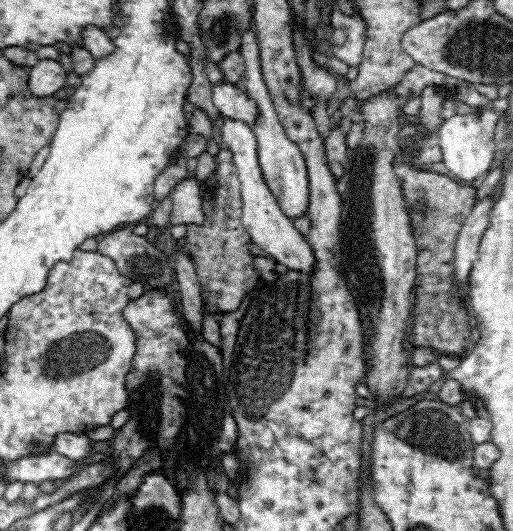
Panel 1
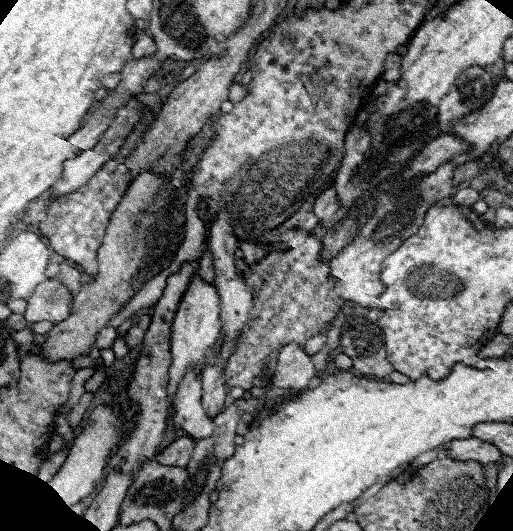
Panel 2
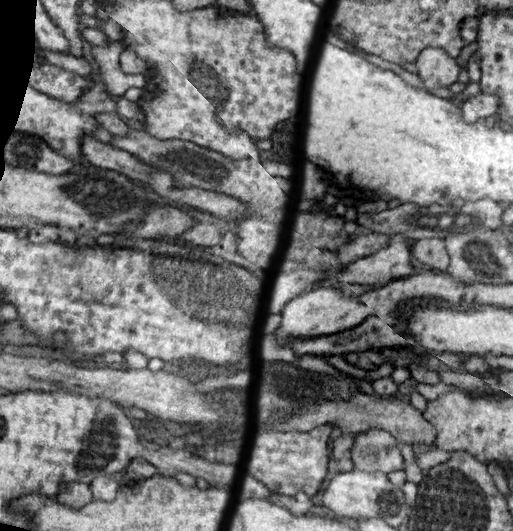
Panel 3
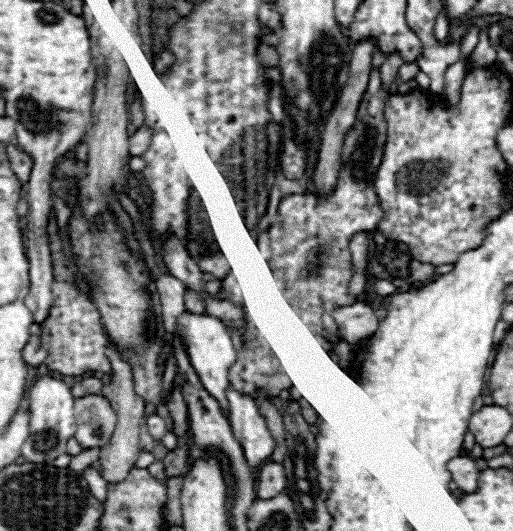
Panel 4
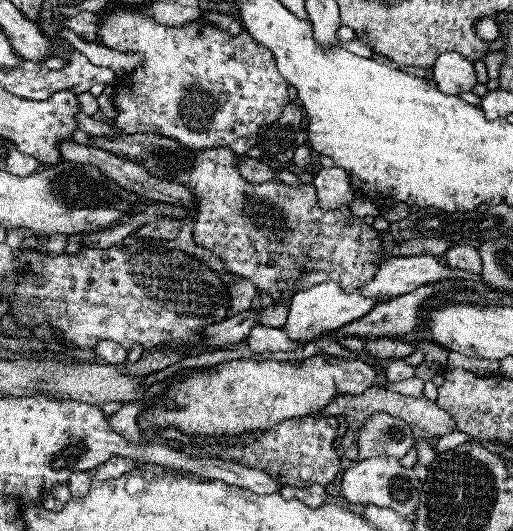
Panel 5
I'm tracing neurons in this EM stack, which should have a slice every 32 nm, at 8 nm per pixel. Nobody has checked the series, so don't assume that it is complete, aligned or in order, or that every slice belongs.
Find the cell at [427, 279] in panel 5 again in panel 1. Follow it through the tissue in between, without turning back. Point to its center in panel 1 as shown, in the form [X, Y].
[230, 101]

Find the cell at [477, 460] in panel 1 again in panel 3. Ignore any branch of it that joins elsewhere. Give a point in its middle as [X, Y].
[78, 494]

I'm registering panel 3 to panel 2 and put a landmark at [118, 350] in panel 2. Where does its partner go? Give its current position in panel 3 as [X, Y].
[387, 370]

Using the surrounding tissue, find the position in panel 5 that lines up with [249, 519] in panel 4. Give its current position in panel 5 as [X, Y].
[497, 285]

